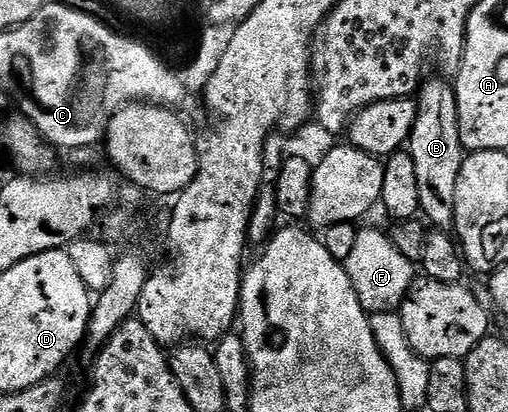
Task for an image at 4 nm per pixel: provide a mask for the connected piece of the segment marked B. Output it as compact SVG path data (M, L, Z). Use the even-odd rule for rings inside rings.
M429 77L422 82L416 92L415 102L417 116L408 137L407 150L411 161L415 161L420 214L434 228L449 229L452 228L455 213L455 185L459 181L459 169L467 154L465 148L461 146L459 137L457 92L452 82L440 83L439 80Z

